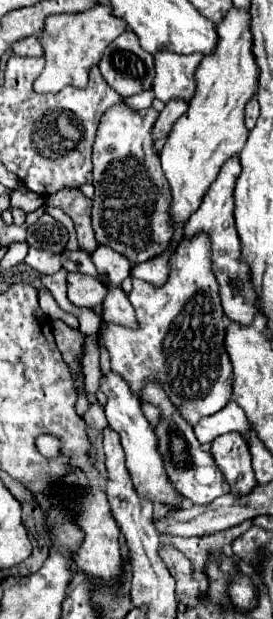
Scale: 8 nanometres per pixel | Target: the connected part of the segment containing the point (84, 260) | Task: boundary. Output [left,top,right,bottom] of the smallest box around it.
[61,249,98,278]

